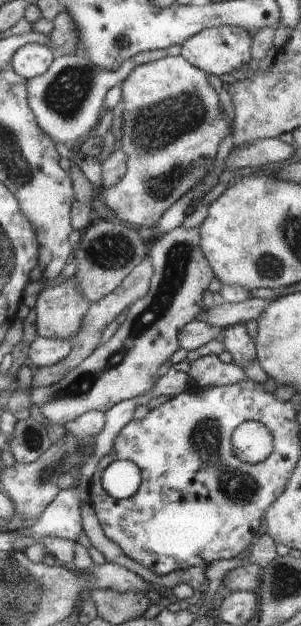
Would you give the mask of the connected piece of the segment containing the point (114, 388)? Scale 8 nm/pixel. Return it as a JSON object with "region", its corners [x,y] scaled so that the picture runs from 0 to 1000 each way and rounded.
{"region":[[[605,361],[581,364],[575,369],[551,372],[535,377],[535,380],[512,385],[508,396],[502,404],[492,407],[502,419],[505,428],[512,430],[508,442],[498,449],[495,465],[465,478],[442,484],[409,518],[395,519],[389,530],[369,537],[362,546],[349,546],[342,553],[329,553],[312,562],[302,562],[252,591],[229,594],[203,612],[186,612],[183,615],[163,618],[123,618],[110,626],[110,644],[130,649],[136,661],[150,665],[163,673],[176,673],[179,677],[196,677],[206,681],[223,681],[233,676],[243,676],[249,671],[266,669],[276,661],[286,661],[292,657],[326,657],[355,660],[372,650],[385,650],[392,644],[415,641],[419,637],[449,637],[478,631],[488,631],[508,620],[522,620],[528,607],[528,585],[542,578],[555,578],[568,572],[568,565],[595,556],[598,546],[588,546],[588,540],[598,535],[598,530],[628,518],[628,511],[641,511],[668,495],[674,495],[674,466],[694,460],[694,450],[708,447],[704,428],[694,428],[694,419],[674,406],[674,393],[664,390],[664,372],[658,371],[658,363],[641,366],[608,366]]]}

